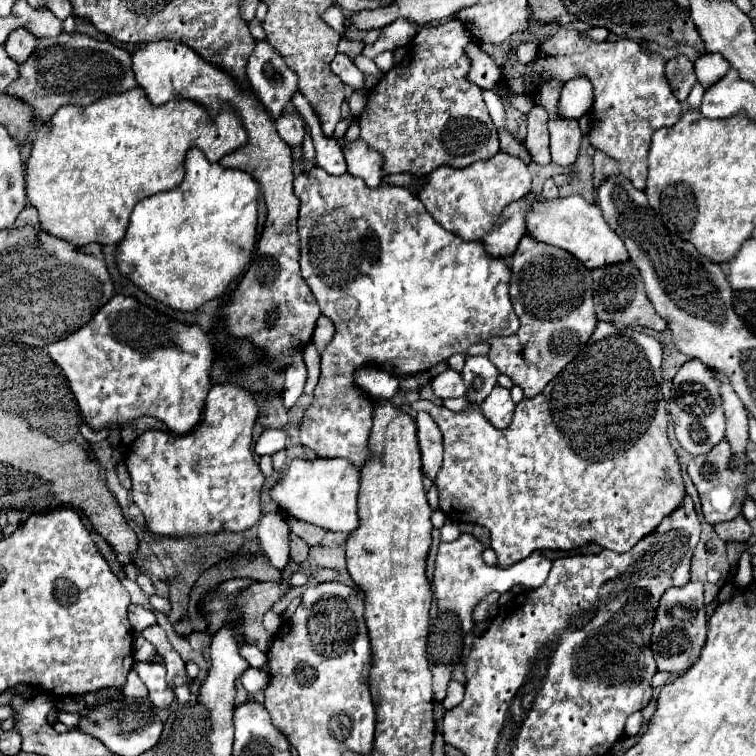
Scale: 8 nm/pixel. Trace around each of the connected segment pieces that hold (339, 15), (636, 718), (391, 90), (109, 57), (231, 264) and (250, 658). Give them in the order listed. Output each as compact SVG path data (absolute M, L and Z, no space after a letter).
M335 4L333 8L329 8L327 12L323 12L323 20L329 24L329 26L333 26L341 36L345 34L345 26L343 26L343 12L341 12L341 8Z
M641 712L631 714L631 716L627 718L627 722L625 722L625 736L637 736L639 730L641 730L641 722L643 722Z
M449 18L447 22L443 22L443 24L439 24L439 26L425 26L425 28L421 28L421 30L417 32L417 36L411 40L409 52L407 52L407 56L405 56L405 62L399 62L393 70L389 70L389 72L379 80L377 88L371 90L371 94L369 94L369 98L367 98L367 106L365 106L363 114L359 116L361 138L363 138L371 148L375 148L375 150L379 150L379 152L383 154L383 158L385 158L385 172L387 172L387 174L403 174L403 172L409 172L409 174L423 174L423 176L427 176L427 174L431 174L431 172L433 172L435 168L439 168L439 166L465 168L465 166L469 166L469 164L473 164L473 162L487 160L487 158L491 158L491 156L495 156L495 154L499 152L497 128L493 126L491 116L489 116L489 110L487 110L487 106L485 106L485 102L483 102L483 98L481 98L481 92L483 92L483 90L467 80L467 70L469 70L471 62L469 62L469 58L467 58L467 54L465 54L465 48L467 48L469 42L471 42L469 32L467 32L467 30L463 28L463 24L461 24L459 20L455 20L455 18Z
M63 32L57 38L39 40L37 50L29 56L27 64L19 66L19 80L7 88L7 94L33 108L33 118L39 128L49 122L61 106L87 106L103 96L127 92L135 86L137 82L131 70L129 52L113 46L111 42L99 42L83 34L75 36Z
M199 148L187 152L185 172L185 180L179 188L143 198L135 206L125 240L117 246L117 268L153 300L179 312L193 312L205 302L223 296L227 288L243 276L257 240L259 184L243 170L231 170L209 162Z
M241 646L241 652L239 652L247 662L249 662L249 666L251 668L261 668L261 666L265 666L267 664L267 656L259 650L259 648L255 648L255 646Z

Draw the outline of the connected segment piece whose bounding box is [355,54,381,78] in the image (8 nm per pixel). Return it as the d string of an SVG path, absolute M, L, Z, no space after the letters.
M357 56L355 58L355 66L361 70L361 72L365 72L365 74L373 74L375 78L381 78L381 72L379 72L379 68L375 66L375 62L373 60L367 60L365 56Z

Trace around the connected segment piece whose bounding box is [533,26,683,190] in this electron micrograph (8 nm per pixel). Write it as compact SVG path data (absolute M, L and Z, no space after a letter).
M561 26L553 36L539 44L533 62L535 92L545 82L565 84L579 76L589 78L595 94L589 110L591 132L587 134L591 146L611 156L619 164L621 174L637 190L645 190L651 136L661 126L673 126L683 114L681 102L673 96L667 84L665 60L657 52L647 54L635 40L595 42L593 38L583 36L581 30Z

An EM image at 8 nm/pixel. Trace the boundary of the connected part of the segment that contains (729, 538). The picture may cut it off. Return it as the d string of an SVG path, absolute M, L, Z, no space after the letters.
M741 514L731 522L715 524L715 532L723 542L747 542L751 538L751 526Z

